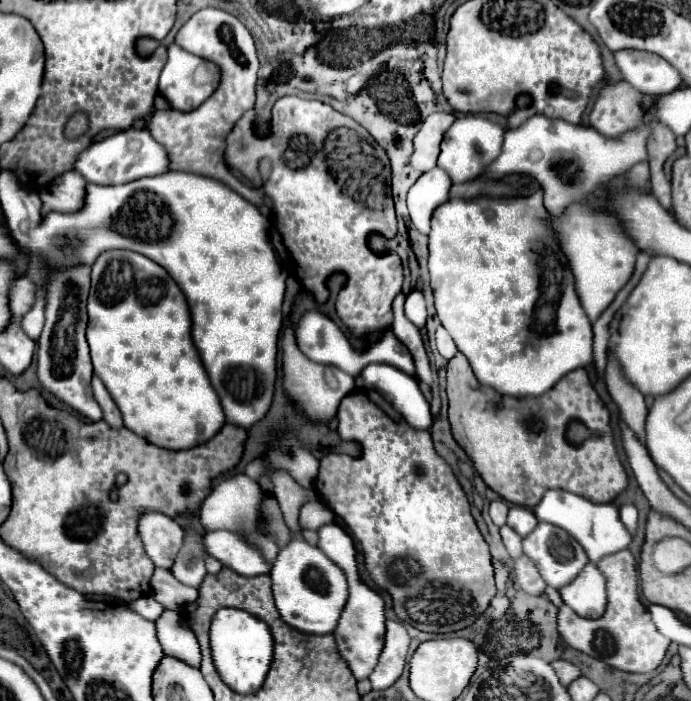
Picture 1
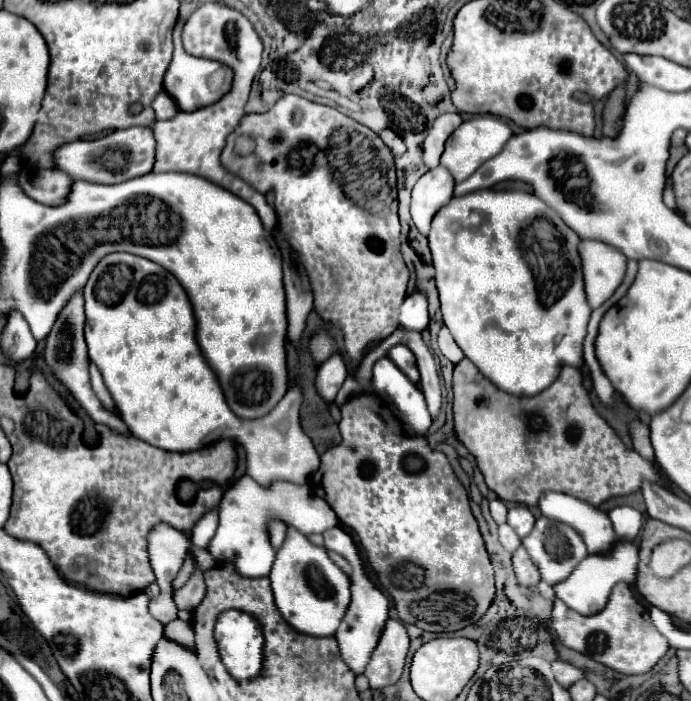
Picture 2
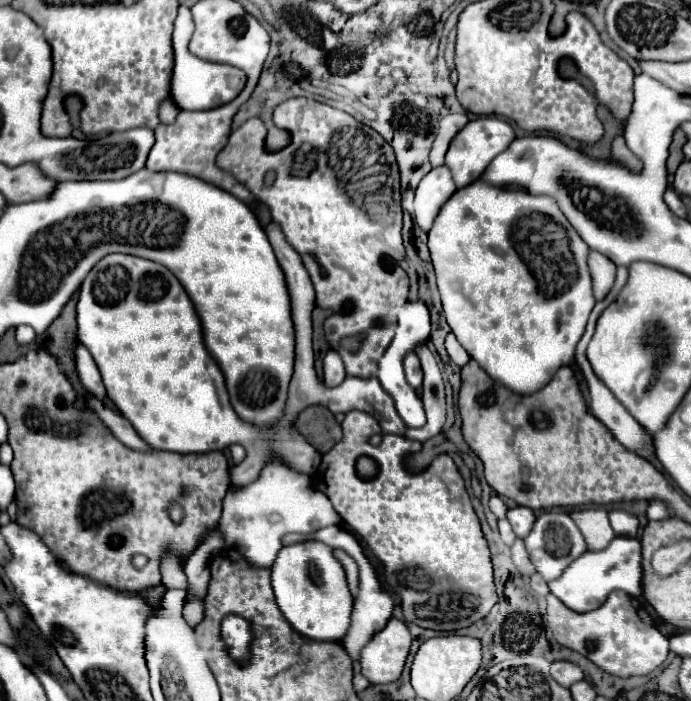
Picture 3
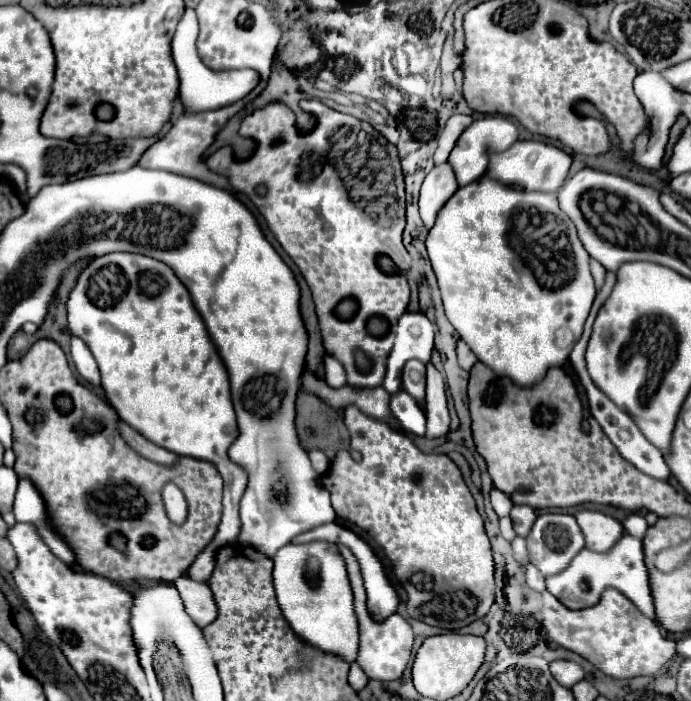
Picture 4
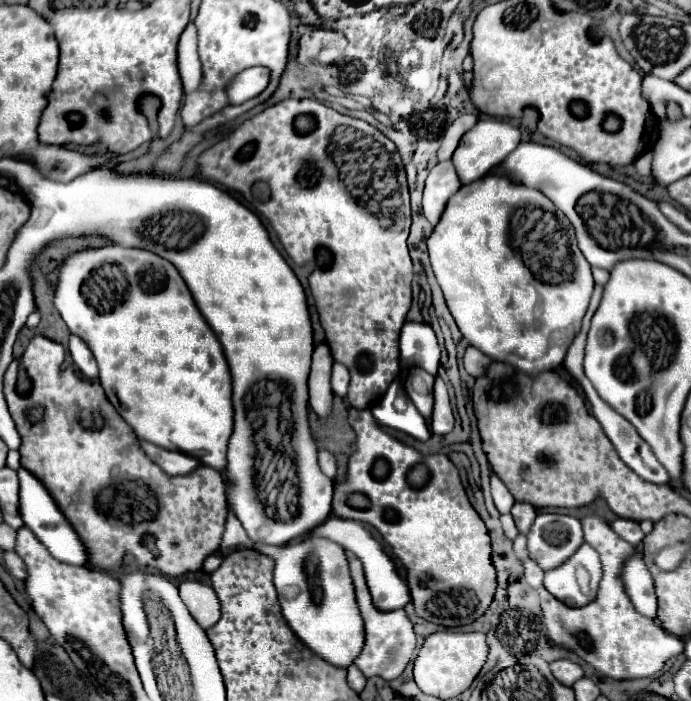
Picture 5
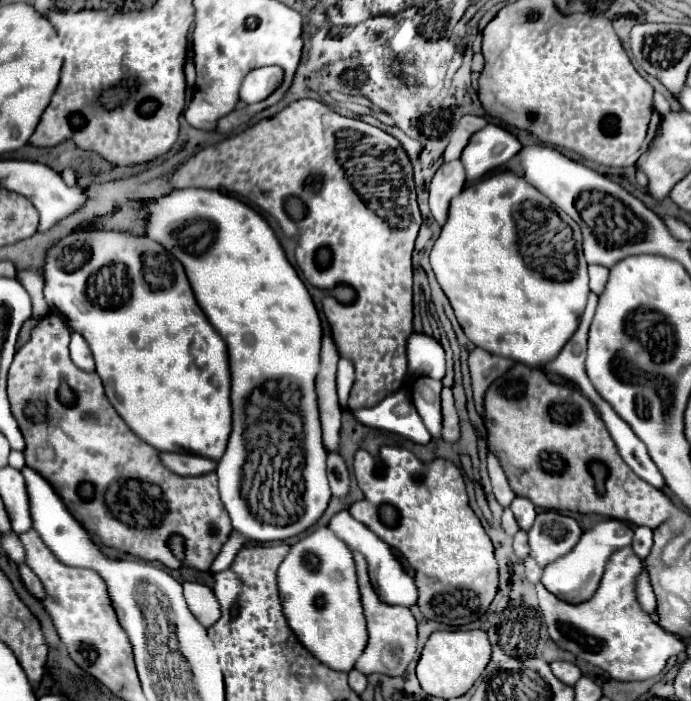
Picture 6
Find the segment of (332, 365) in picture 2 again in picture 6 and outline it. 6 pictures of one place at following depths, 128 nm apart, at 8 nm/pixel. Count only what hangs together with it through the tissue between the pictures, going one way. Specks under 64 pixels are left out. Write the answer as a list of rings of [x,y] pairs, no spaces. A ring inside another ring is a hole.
[[[342,358],[342,360],[338,362],[338,376],[336,376],[336,384],[338,384],[338,398],[340,398],[342,408],[346,406],[346,400],[348,400],[350,388],[352,388],[352,382],[354,382],[354,368],[352,368],[350,360]]]

